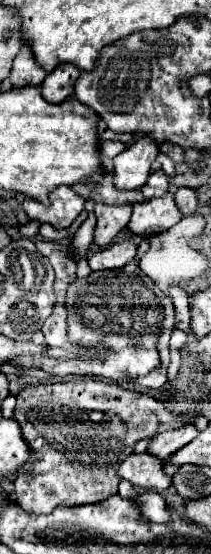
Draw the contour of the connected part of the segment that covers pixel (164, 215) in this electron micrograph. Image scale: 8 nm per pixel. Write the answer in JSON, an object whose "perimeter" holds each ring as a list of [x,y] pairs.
{"perimeter":[[[169,191],[163,197],[133,205],[133,215],[131,221],[127,223],[127,231],[139,237],[159,235],[169,231],[179,221],[181,221],[181,213],[173,201],[173,193]]]}

